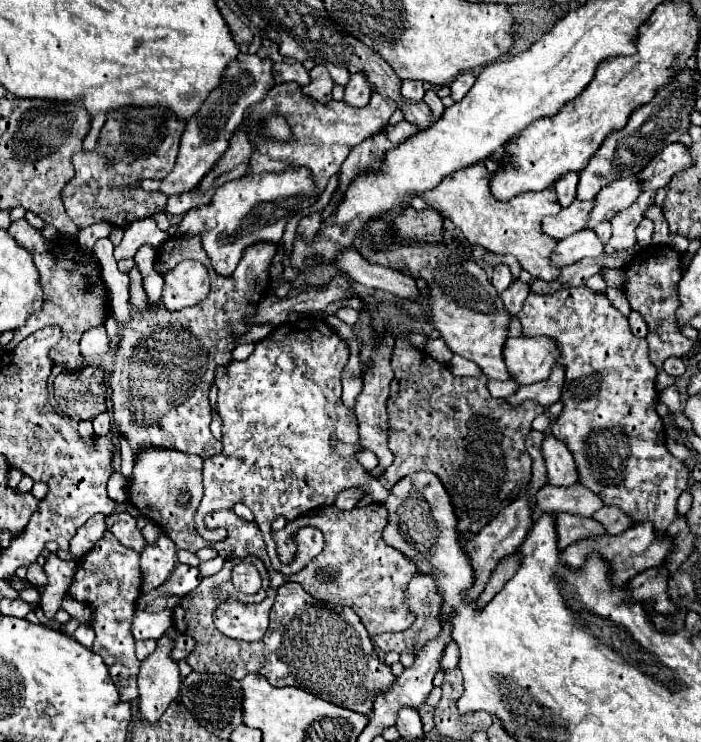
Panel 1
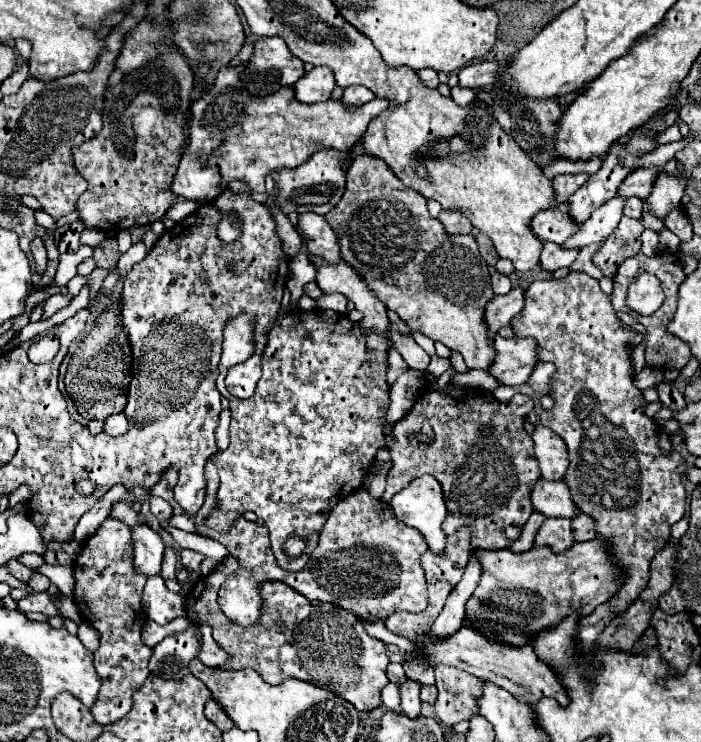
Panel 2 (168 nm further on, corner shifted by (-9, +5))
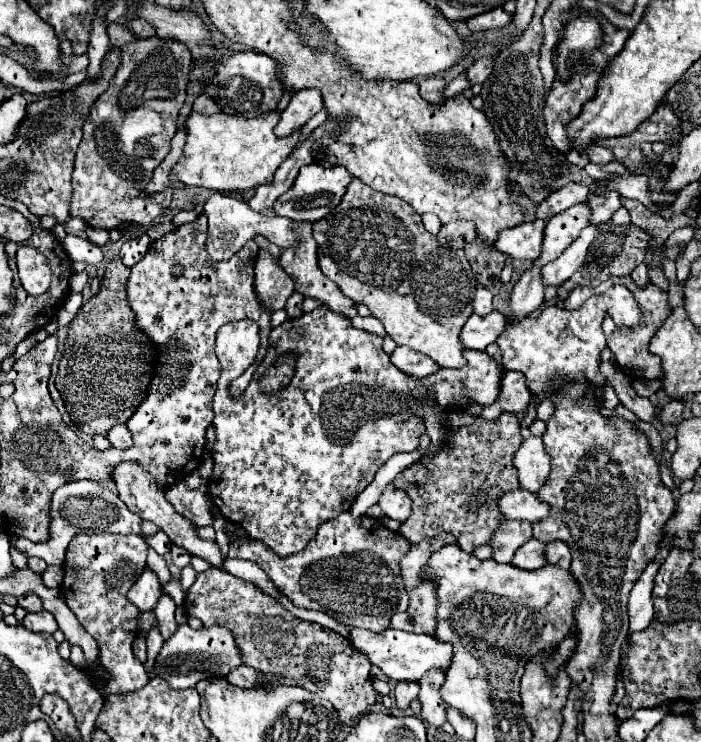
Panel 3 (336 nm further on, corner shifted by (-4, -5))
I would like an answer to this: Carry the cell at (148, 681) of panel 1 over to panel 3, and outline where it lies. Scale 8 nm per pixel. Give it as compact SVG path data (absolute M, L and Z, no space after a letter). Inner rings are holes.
M187 624L179 626L179 630L163 644L157 662L155 662L155 674L159 674L163 680L171 684L171 688L191 688L199 680L211 680L211 678L223 678L233 668L243 666L241 652L235 644L235 638L231 632L227 632L225 626L213 624L209 628L193 630Z

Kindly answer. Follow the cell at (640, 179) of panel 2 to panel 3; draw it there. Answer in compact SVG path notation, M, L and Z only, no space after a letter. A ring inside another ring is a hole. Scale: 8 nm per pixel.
M605 190L605 194L601 194L601 196L589 194L587 206L589 206L589 210L591 210L589 224L599 226L599 224L605 224L605 222L611 220L613 212L615 212L617 208L621 208L621 202L619 202L619 194L617 194L617 192Z

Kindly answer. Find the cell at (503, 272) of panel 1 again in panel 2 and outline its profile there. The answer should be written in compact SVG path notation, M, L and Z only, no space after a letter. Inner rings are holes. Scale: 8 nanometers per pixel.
M496 272L496 274L492 274L490 280L492 280L492 286L494 286L496 294L506 294L506 292L512 290L512 282L510 282L510 278L506 274Z

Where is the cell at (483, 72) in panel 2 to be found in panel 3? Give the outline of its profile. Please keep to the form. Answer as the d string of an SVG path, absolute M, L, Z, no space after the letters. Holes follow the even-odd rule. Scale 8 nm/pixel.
M479 58L467 68L467 76L469 76L471 84L483 84L485 78L491 74L491 70L493 70L493 60L491 58Z

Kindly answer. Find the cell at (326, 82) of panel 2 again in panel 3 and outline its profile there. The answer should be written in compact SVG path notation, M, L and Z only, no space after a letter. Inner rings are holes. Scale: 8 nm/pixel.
M303 90L303 92L295 92L289 100L289 106L285 108L285 112L279 118L279 124L275 126L275 134L277 136L291 136L293 132L297 132L309 118L313 118L319 110L323 108L323 100L319 96L317 90Z

